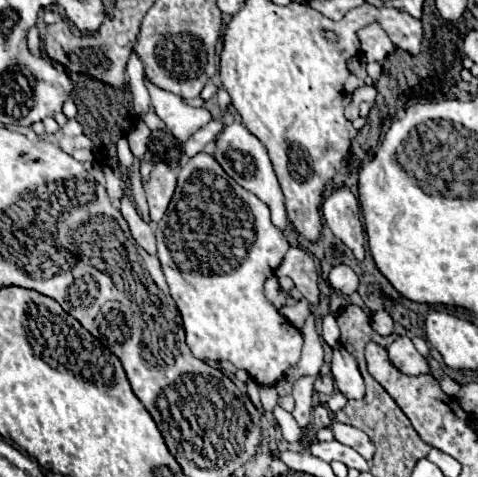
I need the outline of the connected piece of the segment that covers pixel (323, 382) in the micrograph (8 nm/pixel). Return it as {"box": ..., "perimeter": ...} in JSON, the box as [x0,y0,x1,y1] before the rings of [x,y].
{"box":[315,376,335,394],"perimeter":[[[317,376],[317,380],[315,380],[315,390],[317,390],[319,394],[333,394],[333,390],[335,390],[333,378],[331,378],[331,376]]]}

